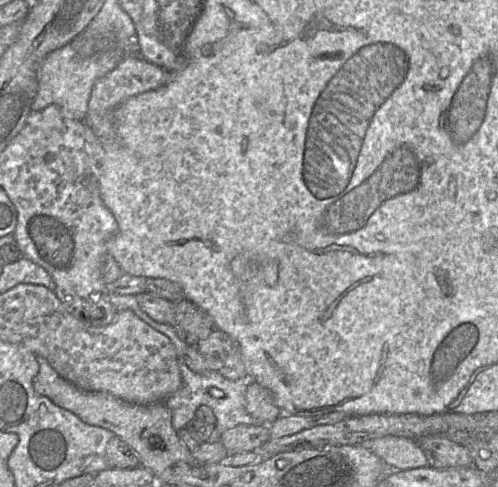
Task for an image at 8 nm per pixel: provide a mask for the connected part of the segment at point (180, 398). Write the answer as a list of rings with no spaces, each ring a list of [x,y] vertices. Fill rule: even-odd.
[[[149,319],[147,324],[170,339],[177,350],[180,359],[179,366],[182,385],[175,393],[171,394],[166,399],[166,404],[171,411],[172,426],[177,432],[184,428],[189,421],[195,418],[196,410],[201,405],[210,407],[216,418],[215,428],[208,442],[219,440],[220,436],[225,431],[234,428],[239,424],[254,424],[252,416],[246,409],[247,380],[231,380],[214,371],[206,371],[204,373],[193,372],[183,363],[183,358],[185,350],[188,347],[195,345],[188,345],[186,342],[182,341],[172,325],[159,323],[155,320],[150,321]]]

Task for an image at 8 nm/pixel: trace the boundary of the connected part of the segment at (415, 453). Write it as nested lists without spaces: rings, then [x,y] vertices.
[[[387,435],[364,444],[395,470],[408,470],[428,466],[428,460],[418,440]]]

